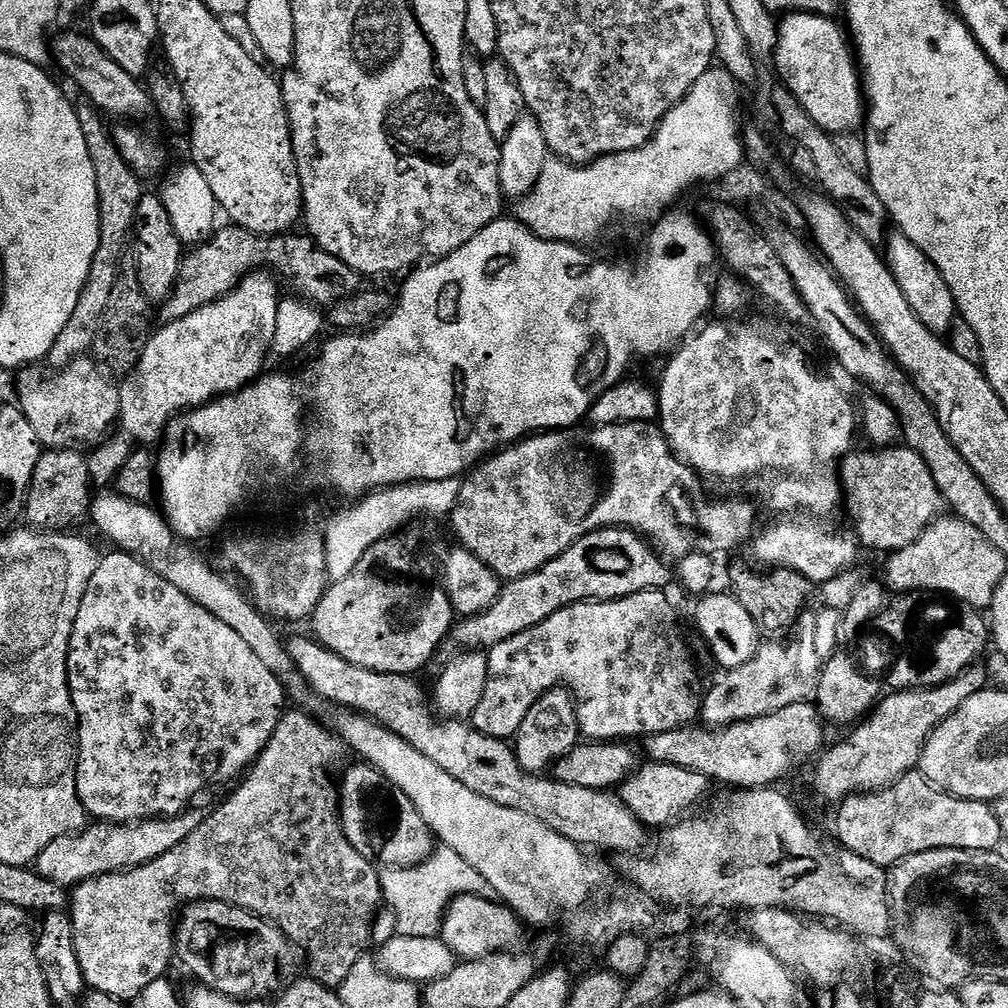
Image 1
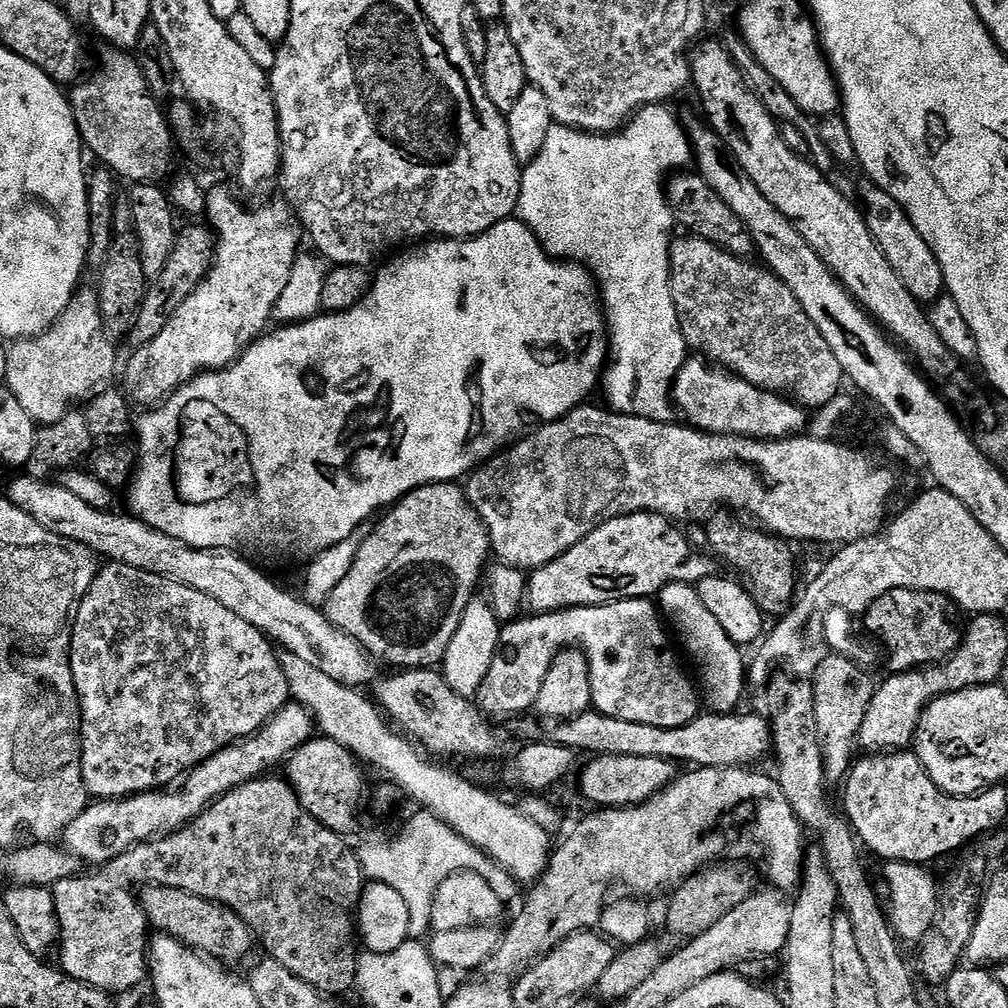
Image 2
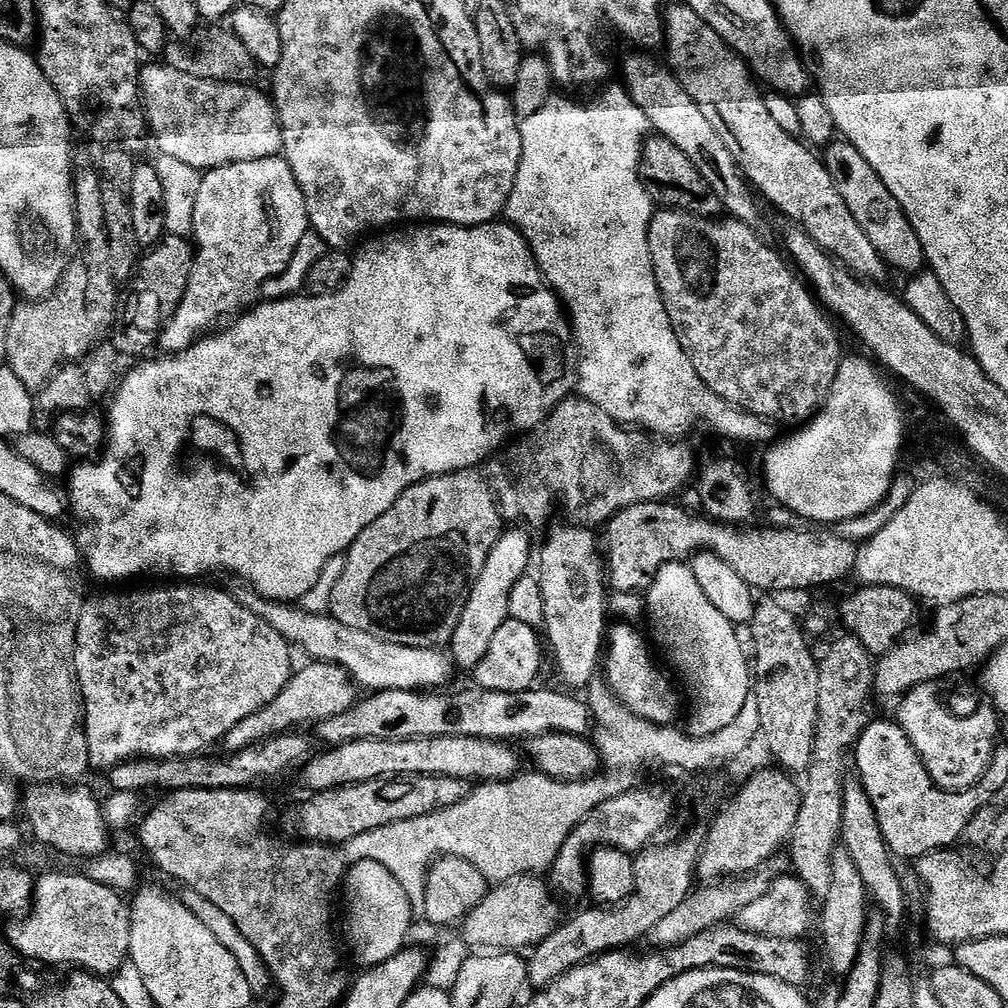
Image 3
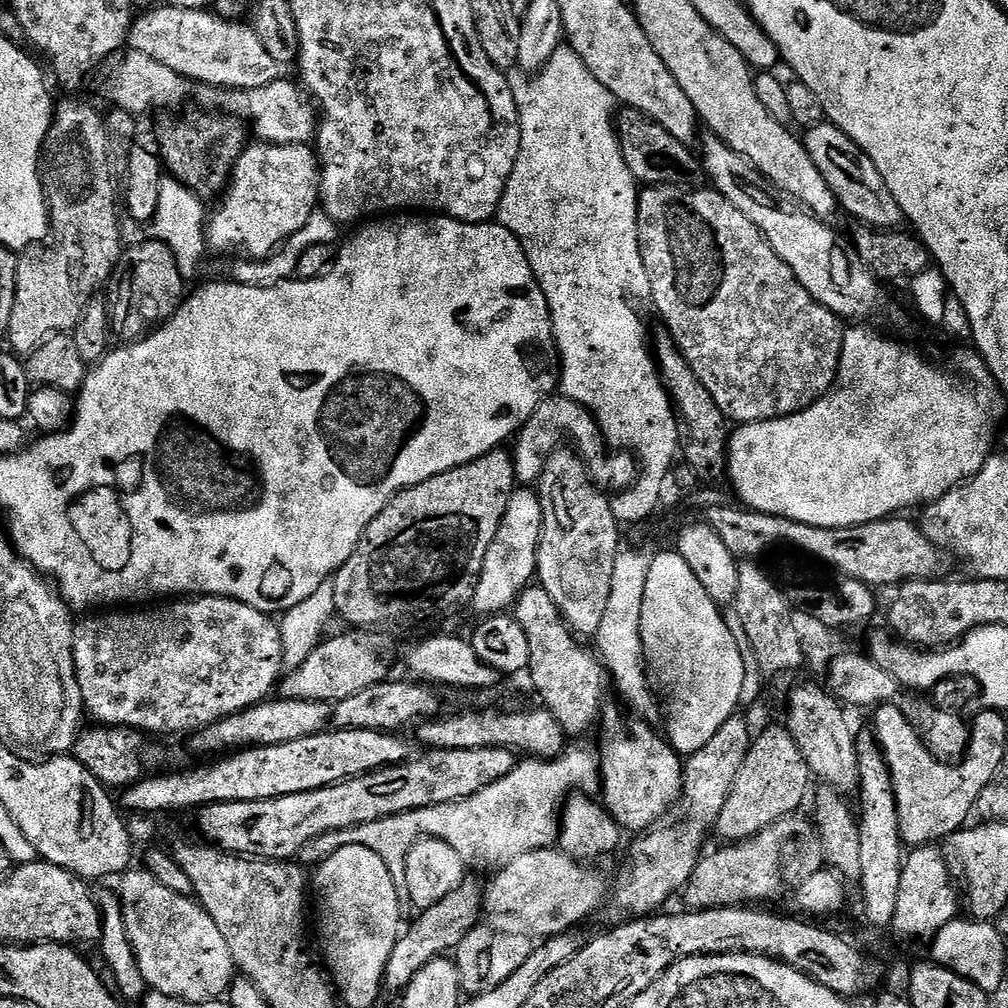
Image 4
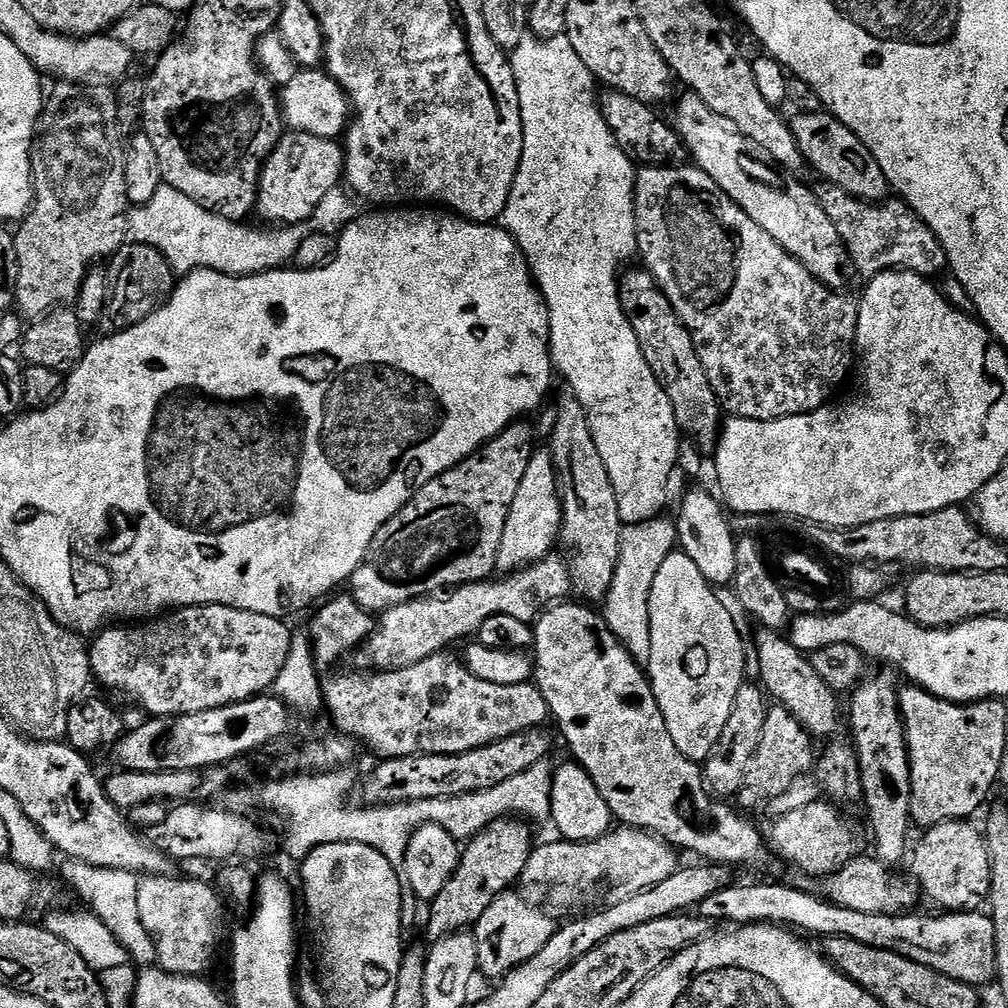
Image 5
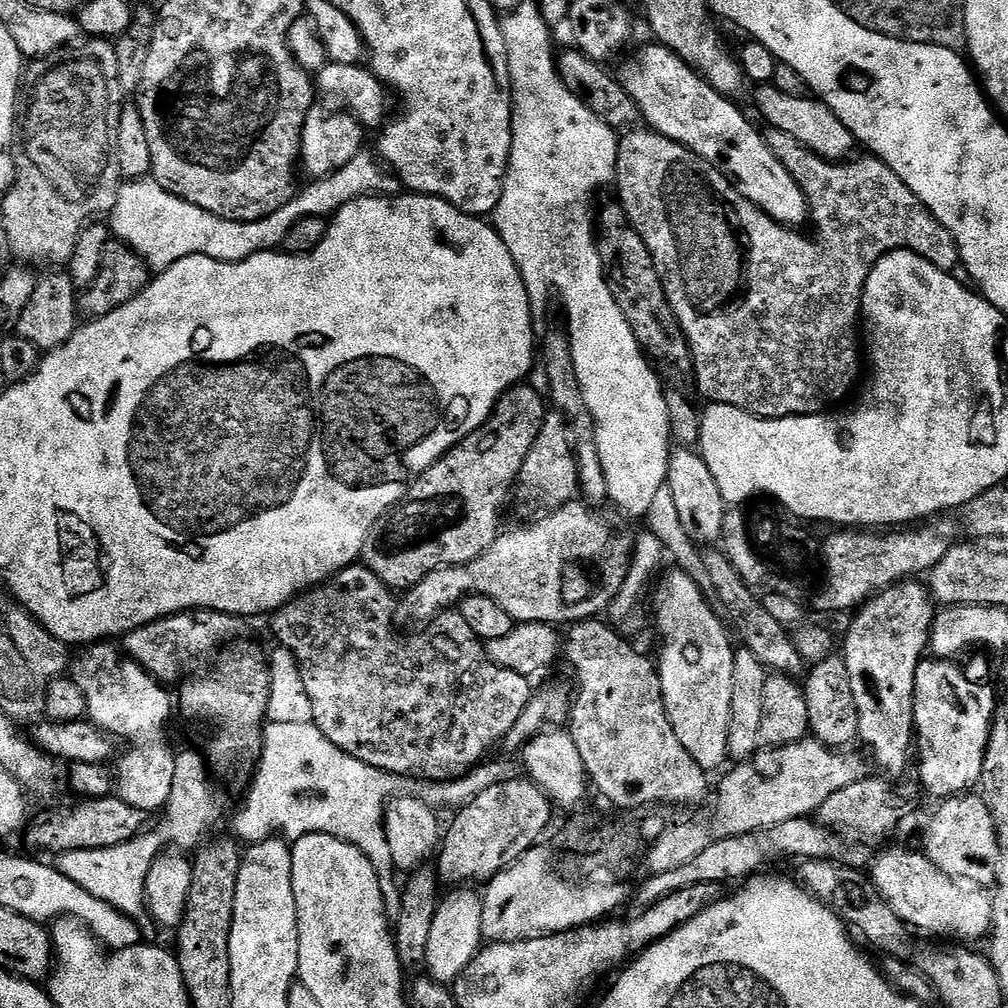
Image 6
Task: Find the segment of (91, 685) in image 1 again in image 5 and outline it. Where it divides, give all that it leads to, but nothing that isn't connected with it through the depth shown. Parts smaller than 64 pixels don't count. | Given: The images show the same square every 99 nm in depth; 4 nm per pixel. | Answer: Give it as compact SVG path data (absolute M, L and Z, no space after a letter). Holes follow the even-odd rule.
M197 604L194 608L177 608L143 622L105 627L91 637L88 661L97 681L100 679L106 687L132 696L133 702L141 704L149 717L185 716L267 693L275 685L286 654L292 649L294 632L284 624L287 623L278 616L254 614L221 604Z

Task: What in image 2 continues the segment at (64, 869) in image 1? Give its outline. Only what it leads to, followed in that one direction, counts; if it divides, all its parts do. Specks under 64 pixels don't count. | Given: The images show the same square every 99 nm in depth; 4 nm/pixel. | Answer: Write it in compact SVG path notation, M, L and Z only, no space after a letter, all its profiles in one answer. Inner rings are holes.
M289 702L247 740L238 740L218 750L213 756L185 772L175 786L167 790L139 792L137 796L123 796L120 800L96 800L89 803L88 809L74 822L70 822L64 832L63 847L73 852L85 865L107 866L140 844L146 844L161 834L188 827L220 797L261 777L273 769L270 767L274 764L281 765L294 750L313 739L313 736L313 715L300 703Z

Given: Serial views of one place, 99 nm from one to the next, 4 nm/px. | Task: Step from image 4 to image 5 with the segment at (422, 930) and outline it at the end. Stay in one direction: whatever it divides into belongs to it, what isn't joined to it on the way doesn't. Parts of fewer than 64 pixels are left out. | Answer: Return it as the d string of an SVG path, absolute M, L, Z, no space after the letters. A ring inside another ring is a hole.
M501 818L487 824L479 834L463 845L460 861L452 877L430 901L429 941L435 942L453 932L471 929L480 921L482 914L486 914L490 902L513 887L512 882L521 877L534 847L532 832L527 827L531 828L523 819Z

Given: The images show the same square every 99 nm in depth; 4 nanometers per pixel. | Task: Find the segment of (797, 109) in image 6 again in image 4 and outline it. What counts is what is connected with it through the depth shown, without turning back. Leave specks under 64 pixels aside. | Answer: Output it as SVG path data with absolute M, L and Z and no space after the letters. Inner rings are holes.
M815 124L802 136L804 149L812 159L812 167L820 171L820 179L844 203L846 211L857 216L861 223L881 230L896 230L901 227L902 213L894 194L886 186L878 166L837 124Z

